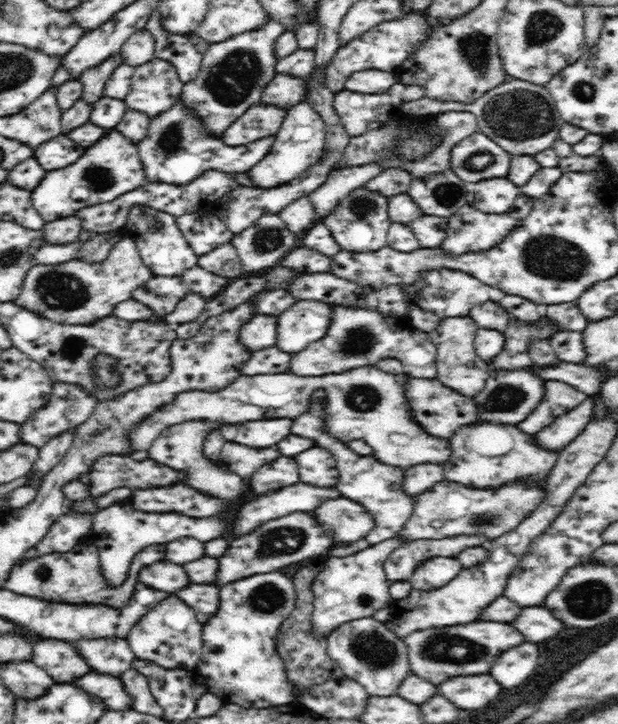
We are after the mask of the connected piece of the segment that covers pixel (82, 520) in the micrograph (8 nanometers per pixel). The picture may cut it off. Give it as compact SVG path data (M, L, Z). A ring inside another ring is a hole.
M75 510L66 511L60 516L60 520L50 527L45 537L24 553L23 558L36 558L43 554L65 553L72 550L86 539L92 522L92 515L78 513Z

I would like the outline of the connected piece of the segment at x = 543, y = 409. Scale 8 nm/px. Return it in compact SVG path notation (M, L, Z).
M557 380L545 382L545 391L536 408L519 422L517 427L529 435L536 435L540 430L550 426L556 418L576 408L588 395L577 388Z

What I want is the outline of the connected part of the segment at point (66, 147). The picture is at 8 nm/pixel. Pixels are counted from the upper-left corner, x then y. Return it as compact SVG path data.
M62 134L58 138L51 138L50 142L40 144L34 156L44 170L58 170L60 166L65 167L76 162L85 149L70 140L66 134Z

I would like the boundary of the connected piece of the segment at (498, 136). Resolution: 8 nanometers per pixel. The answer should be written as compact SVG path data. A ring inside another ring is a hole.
M510 79L496 88L488 90L472 103L442 102L432 97L420 98L414 102L404 102L402 110L412 116L428 116L446 112L468 112L477 118L477 128L490 136L496 144L500 144L510 154L538 154L542 150L552 148L552 144L560 138L562 118L552 106L553 98L549 96L545 85L535 85L520 79Z

